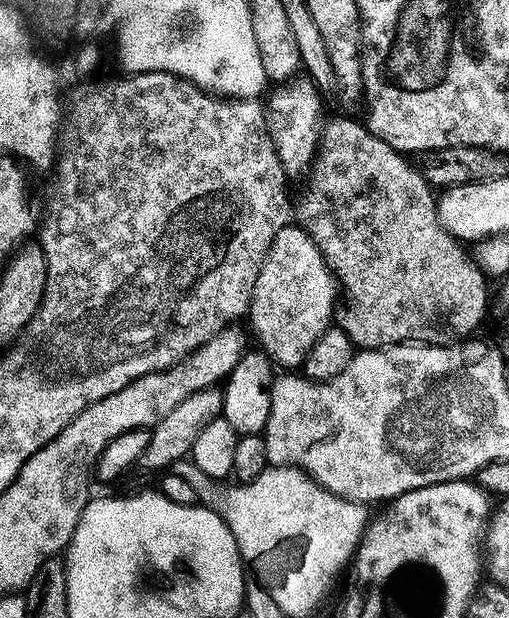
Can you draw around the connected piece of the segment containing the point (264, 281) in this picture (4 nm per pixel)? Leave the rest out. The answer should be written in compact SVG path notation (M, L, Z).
M290 223L278 231L271 244L270 251L263 261L262 270L254 283L254 295L251 297L249 318L258 333L262 343L261 348L277 364L284 364L285 368L296 369L303 366L313 346L331 326L338 301L338 287L331 270L324 261L324 256L318 251L317 244L299 225Z

